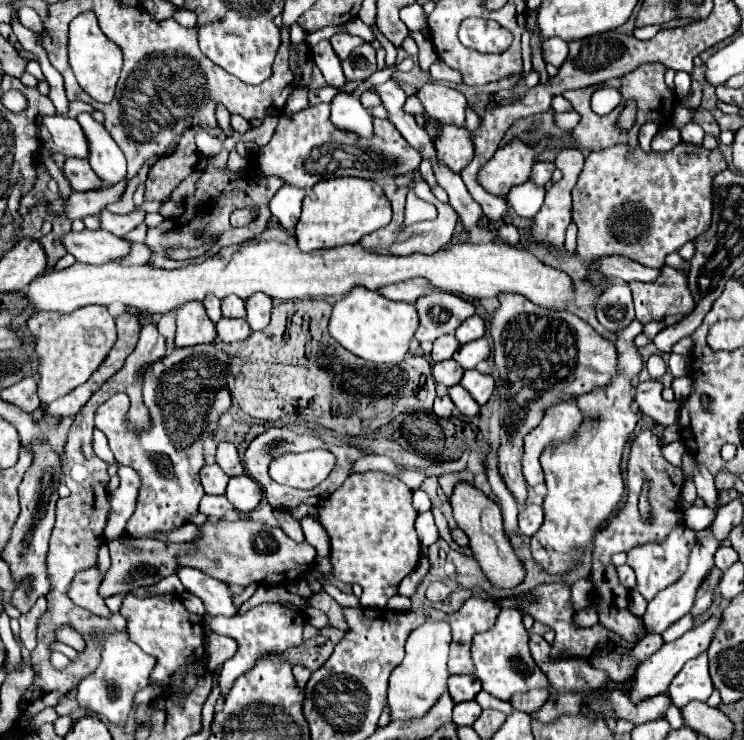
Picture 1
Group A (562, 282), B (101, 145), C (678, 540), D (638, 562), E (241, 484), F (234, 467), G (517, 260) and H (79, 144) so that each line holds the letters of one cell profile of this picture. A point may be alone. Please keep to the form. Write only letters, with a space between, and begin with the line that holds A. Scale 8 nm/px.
A G
B
C D
E
F
H

